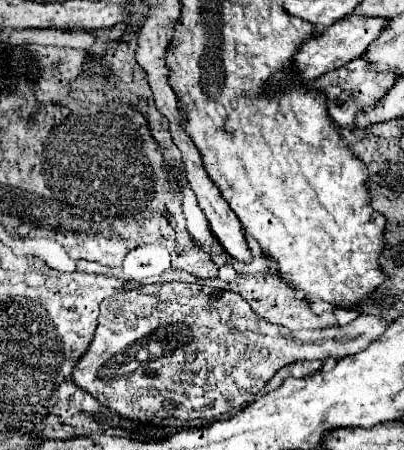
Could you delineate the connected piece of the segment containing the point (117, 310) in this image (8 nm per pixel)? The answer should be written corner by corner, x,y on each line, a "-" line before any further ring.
185,282
149,284
103,300
93,342
73,368
71,380
97,402
133,422
151,424
163,418
211,420
253,402
279,368
297,360
327,360
329,356
355,354
383,334
383,328
387,326
381,318
361,314
347,326
335,324
323,330
291,332
257,316
237,292

